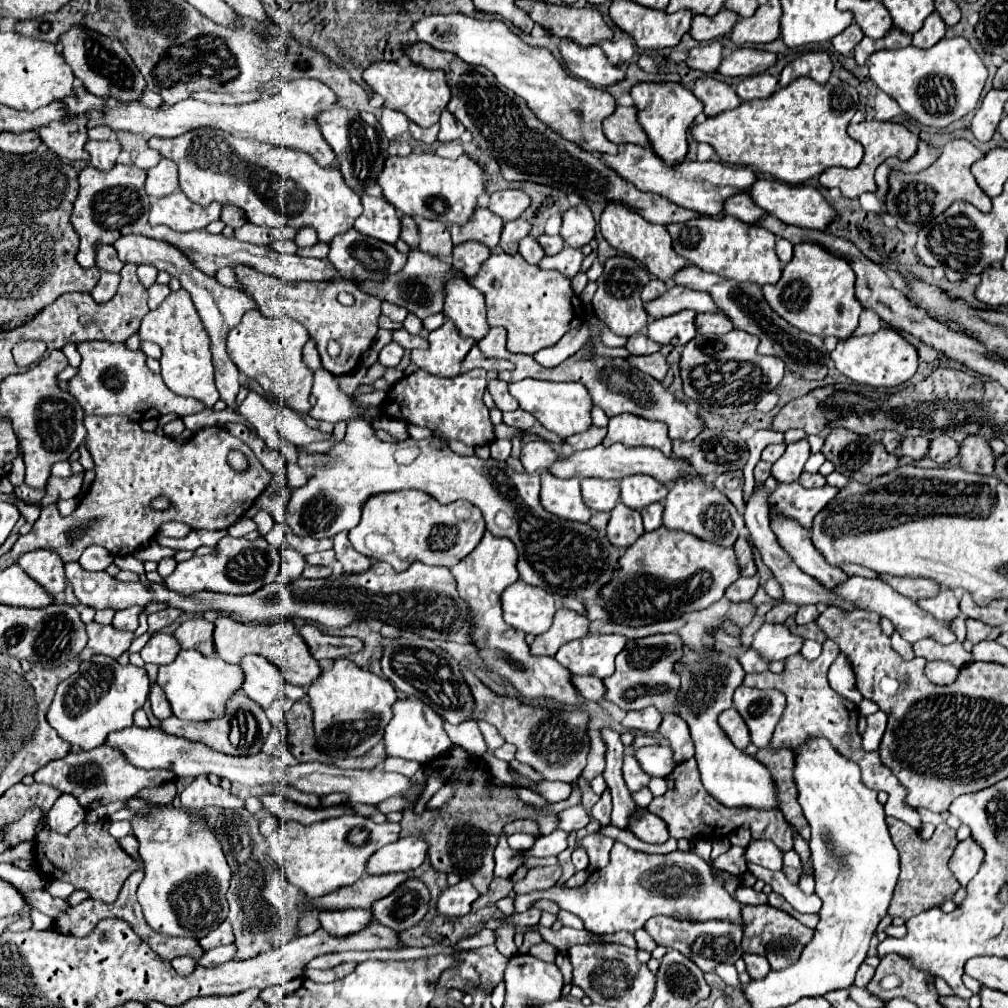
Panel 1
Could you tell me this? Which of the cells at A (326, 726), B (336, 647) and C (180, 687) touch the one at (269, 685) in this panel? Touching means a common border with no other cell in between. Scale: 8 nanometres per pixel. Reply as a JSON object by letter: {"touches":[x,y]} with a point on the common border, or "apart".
{"A":"apart","B":"apart","C":{"touches":[244,677]}}

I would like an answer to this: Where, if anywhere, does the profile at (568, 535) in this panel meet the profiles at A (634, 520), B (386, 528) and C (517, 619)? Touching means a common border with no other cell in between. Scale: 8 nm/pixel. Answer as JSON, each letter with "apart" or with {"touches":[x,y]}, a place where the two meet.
{"A":{"touches":[611,542]},"B":{"touches":[427,494]},"C":{"touches":[537,586]}}

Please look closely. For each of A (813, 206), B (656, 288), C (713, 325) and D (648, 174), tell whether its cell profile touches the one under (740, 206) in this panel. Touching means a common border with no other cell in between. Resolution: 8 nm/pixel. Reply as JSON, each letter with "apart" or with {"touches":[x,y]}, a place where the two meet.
{"A":{"touches":[757,203]},"B":"apart","C":"apart","D":{"touches":[732,196]}}

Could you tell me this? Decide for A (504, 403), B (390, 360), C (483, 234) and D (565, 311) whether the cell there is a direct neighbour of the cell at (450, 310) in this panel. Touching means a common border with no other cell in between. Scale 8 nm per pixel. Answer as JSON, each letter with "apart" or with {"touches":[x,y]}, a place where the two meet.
{"A":"apart","B":"apart","C":"apart","D":{"touches":[484,300]}}

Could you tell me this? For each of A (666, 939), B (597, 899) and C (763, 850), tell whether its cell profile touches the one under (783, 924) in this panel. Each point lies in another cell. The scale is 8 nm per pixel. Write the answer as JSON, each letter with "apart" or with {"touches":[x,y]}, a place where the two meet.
{"A":{"touches":[741,939]},"B":{"touches":[741,915]},"C":"apart"}

